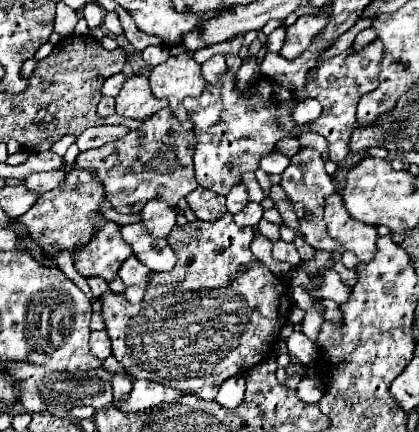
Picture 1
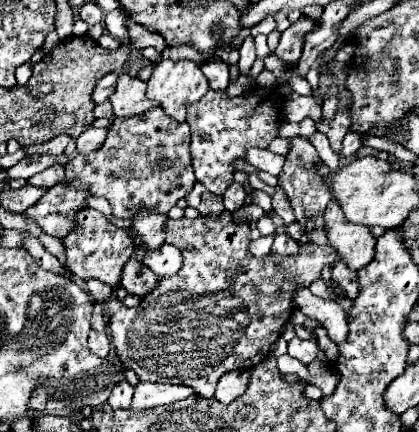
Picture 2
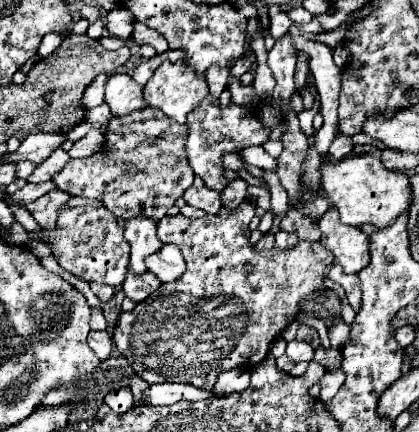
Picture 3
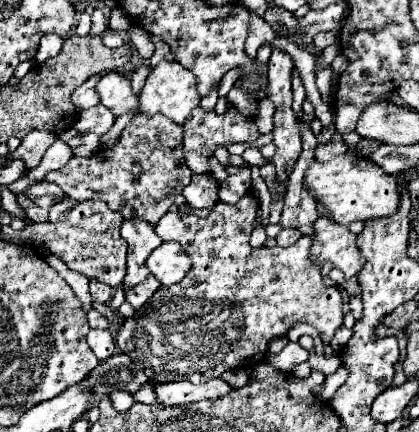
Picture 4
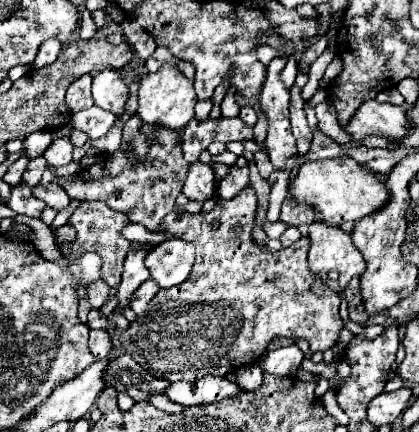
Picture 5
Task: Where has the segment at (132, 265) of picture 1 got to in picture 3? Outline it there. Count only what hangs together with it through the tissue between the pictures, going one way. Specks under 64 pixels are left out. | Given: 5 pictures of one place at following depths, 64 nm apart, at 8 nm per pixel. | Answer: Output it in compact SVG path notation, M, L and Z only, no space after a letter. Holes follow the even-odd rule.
M126 272L126 280L122 284L122 290L134 302L142 302L158 286L160 286L160 280L156 280L156 276L152 276L152 272L144 272L144 276L132 276L132 272Z

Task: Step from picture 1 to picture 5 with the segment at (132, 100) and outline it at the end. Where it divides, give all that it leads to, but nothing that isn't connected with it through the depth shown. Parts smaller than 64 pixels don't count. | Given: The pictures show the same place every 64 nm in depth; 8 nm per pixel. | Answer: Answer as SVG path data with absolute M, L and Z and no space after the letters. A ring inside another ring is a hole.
M102 70L94 74L92 82L92 96L96 106L110 110L112 114L120 116L126 110L128 100L128 86L124 84L122 76L114 70Z

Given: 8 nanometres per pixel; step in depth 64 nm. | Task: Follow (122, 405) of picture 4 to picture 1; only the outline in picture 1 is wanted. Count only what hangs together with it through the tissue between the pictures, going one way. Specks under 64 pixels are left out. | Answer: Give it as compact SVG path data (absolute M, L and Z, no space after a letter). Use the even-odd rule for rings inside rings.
M114 374L112 388L114 388L114 406L116 406L116 402L128 398L128 390L132 390L132 380L126 374Z

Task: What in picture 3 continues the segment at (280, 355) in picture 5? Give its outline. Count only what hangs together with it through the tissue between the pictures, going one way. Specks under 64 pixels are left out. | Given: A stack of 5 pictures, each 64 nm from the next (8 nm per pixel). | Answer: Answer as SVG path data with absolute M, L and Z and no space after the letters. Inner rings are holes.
M292 340L292 342L288 342L286 354L288 354L290 360L294 360L294 362L310 362L310 360L314 358L314 348L312 348L312 344L308 344L308 342Z

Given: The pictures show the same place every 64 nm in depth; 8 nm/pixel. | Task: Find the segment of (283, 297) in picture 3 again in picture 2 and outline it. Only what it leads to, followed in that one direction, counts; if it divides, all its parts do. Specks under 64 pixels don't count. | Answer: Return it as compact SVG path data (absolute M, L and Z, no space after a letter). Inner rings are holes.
M222 212L220 216L198 216L196 220L190 220L190 218L182 218L182 220L168 220L166 224L166 242L170 242L172 246L176 246L180 252L182 252L182 268L180 272L176 272L176 276L168 276L168 278L160 278L156 288L152 288L152 292L148 292L142 302L136 306L136 308L126 308L122 304L122 300L118 298L110 298L106 302L106 314L108 314L108 320L110 320L110 334L112 334L112 344L114 344L114 350L116 350L116 356L120 358L120 362L134 370L138 374L138 378L142 382L166 382L166 384L184 384L184 386L190 386L198 396L202 398L214 398L214 390L216 390L216 384L220 380L222 374L226 372L244 372L244 370L250 370L252 366L256 366L260 360L264 360L274 342L280 338L282 334L282 328L284 324L290 320L292 316L292 310L294 310L294 296L296 296L296 290L300 286L310 286L316 278L320 278L320 272L324 266L330 266L336 262L336 250L332 246L314 246L314 244L306 244L306 246L300 246L300 254L296 256L276 256L276 254L270 254L268 258L256 258L250 254L248 250L248 244L250 244L250 226L246 222L234 222L232 214L230 212Z

